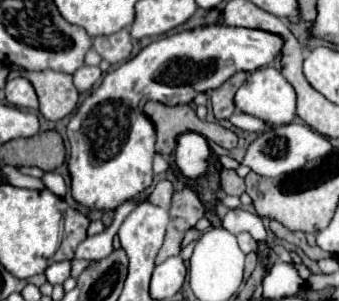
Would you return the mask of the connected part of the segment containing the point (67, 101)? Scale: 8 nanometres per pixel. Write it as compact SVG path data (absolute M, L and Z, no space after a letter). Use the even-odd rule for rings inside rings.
M39 71L39 73L19 73L25 75L37 91L39 111L49 121L59 121L69 115L79 101L79 91L73 85L73 77L57 71Z

